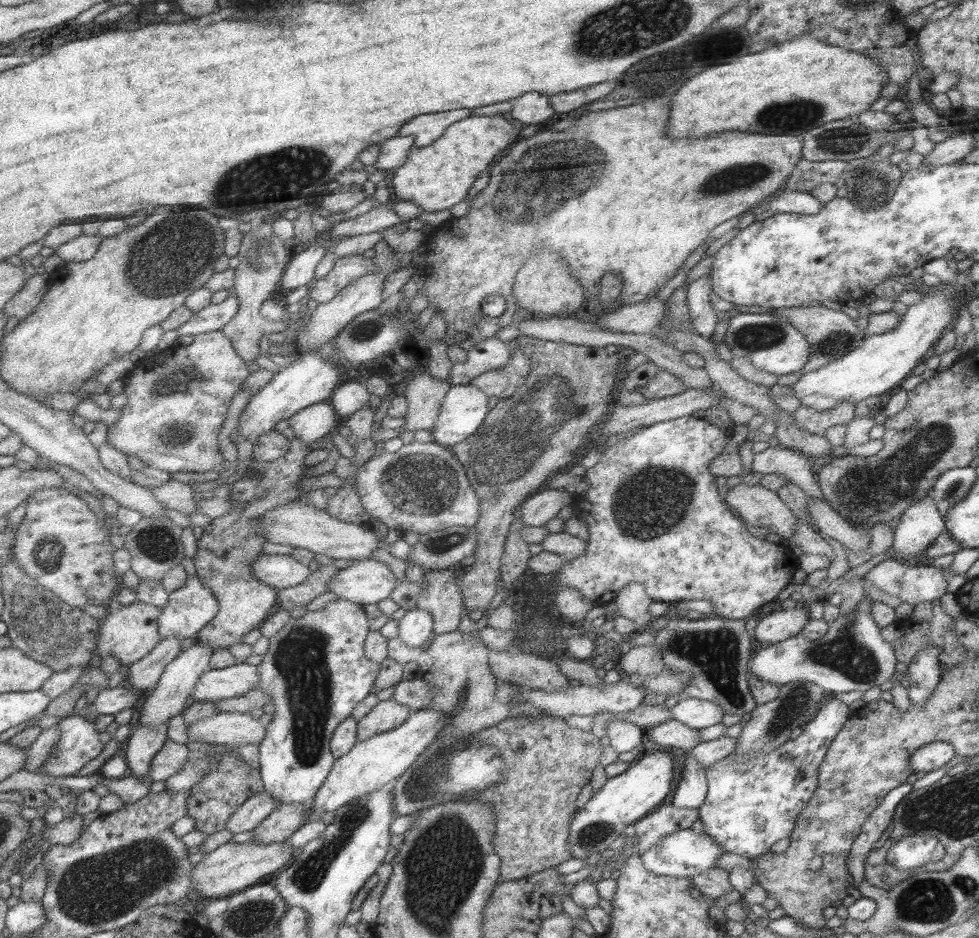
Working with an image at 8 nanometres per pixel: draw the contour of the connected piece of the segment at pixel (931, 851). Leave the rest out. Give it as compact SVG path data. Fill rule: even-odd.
M905 836L890 846L886 861L896 869L907 870L939 860L943 851L940 842L929 836Z

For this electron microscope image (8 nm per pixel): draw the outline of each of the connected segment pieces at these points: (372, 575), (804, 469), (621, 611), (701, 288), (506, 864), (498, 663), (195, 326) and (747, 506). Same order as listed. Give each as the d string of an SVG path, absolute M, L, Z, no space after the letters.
M363 558L335 572L326 582L326 590L337 599L365 606L388 598L396 579L387 565Z
M778 445L768 446L763 452L753 455L752 471L762 475L777 474L783 481L799 487L807 497L823 501L811 467L811 459L807 455Z
M628 582L619 590L613 602L619 617L634 622L634 631L644 631L654 620L648 614L652 600L647 597L642 584Z
M709 276L692 280L687 284L686 291L686 303L693 331L709 338L718 322L716 310L713 310L709 303L709 292L712 291Z
M549 714L540 716L540 718L528 718L528 716L507 717L505 720L487 727L475 734L469 736L443 736L439 737L433 743L429 744L423 753L413 761L395 780L395 785L390 791L392 796L391 806L398 816L411 815L418 810L433 806L442 802L454 801L457 799L485 801L492 804L492 811L495 813L494 825L495 832L492 838L496 853L500 858L499 878L500 882L517 880L526 876L538 873L540 870L553 867L564 860L570 858L568 844L566 843L569 819L572 812L576 809L575 798L584 784L589 782L591 771L599 763L603 747L599 743L599 738L593 736L590 731L569 727L562 718L552 717Z
M490 650L488 661L490 671L498 678L498 682L512 683L543 692L557 692L570 687L568 678L551 658L521 654L520 651Z
M230 292L225 300L209 303L205 308L193 313L179 328L176 336L195 336L209 331L219 330L227 324L238 309L236 294Z
M737 484L727 490L723 500L747 526L766 527L786 543L795 530L797 518L775 491L759 485Z

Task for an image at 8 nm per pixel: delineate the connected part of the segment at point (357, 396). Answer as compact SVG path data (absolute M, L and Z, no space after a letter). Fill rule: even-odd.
M345 380L332 392L331 406L338 415L349 416L356 410L369 405L369 393L365 385L356 381Z

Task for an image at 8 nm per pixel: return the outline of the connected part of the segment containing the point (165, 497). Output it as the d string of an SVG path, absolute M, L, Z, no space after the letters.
M171 479L167 483L163 483L161 487L149 489L153 494L154 500L161 504L164 509L175 510L185 515L195 513L195 500L191 486L183 484L177 480Z

